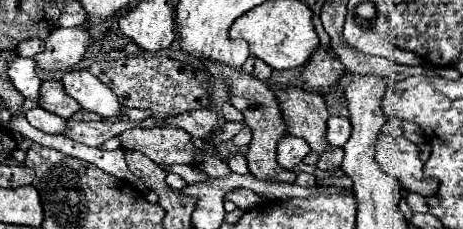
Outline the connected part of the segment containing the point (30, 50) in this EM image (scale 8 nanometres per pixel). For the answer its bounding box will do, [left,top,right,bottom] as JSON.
[17,39,45,57]

